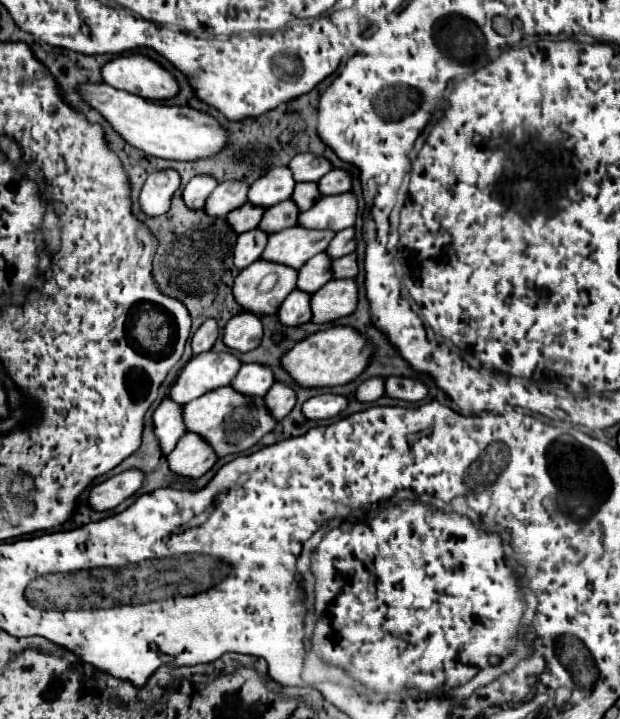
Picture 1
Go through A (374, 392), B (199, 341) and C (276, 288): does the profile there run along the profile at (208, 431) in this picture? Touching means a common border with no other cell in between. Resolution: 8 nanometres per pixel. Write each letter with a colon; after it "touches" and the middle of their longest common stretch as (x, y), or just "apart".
A: apart
B: apart
C: apart

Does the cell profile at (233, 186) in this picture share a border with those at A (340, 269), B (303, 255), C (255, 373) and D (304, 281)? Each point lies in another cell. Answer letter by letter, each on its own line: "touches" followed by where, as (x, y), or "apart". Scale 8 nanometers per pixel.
A: apart
B: apart
C: apart
D: apart

